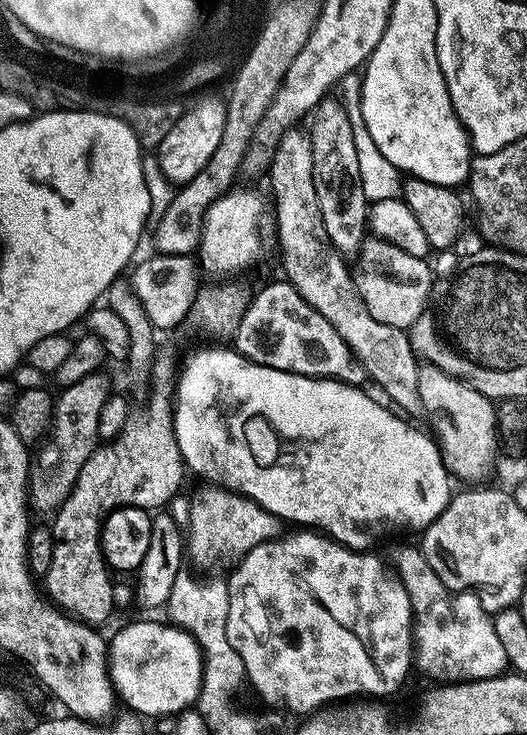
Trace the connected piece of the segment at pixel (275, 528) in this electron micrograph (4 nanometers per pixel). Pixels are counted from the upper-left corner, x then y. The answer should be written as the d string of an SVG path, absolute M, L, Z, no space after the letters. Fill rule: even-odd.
M200 486L192 498L192 506L188 510L188 532L186 528L186 544L196 556L205 556L208 560L220 560L225 556L231 562L239 561L254 546L258 546L266 540L275 539L281 535L282 521L274 514L270 514L265 508L262 508L252 500L245 499L244 496L237 495L236 492L230 492L226 488L215 486Z

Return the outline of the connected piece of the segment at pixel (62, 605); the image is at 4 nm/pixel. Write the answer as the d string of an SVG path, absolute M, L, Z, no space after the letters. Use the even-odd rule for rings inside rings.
M156 392L148 404L148 418L129 419L119 440L105 443L90 454L86 466L78 474L70 494L64 499L61 508L57 508L51 517L50 527L54 550L50 558L50 570L42 578L42 588L48 591L47 599L61 612L82 621L84 624L101 626L114 613L112 603L113 577L110 575L108 562L100 545L100 530L104 520L115 508L143 508L145 510L160 510L163 504L171 502L180 483L186 477L184 459L176 445L176 435L172 425L173 405L170 396L164 392Z

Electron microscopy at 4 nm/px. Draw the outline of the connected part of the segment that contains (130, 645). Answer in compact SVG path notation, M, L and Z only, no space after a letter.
M136 620L133 624L128 624L125 628L120 628L116 632L116 637L110 640L110 671L112 674L112 682L115 691L118 693L119 699L129 704L133 713L139 714L141 717L159 718L162 716L176 716L179 713L189 711L195 705L196 699L200 697L200 687L204 685L204 654L200 650L200 644L196 637L191 633L185 632L183 628L171 623L163 622L159 624L156 620Z

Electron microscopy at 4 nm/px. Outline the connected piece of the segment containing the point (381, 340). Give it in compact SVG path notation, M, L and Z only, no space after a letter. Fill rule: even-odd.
M293 126L281 134L279 140L276 141L276 147L272 154L272 163L267 165L266 172L272 179L272 196L274 201L274 236L280 239L280 254L284 258L284 272L287 283L293 284L298 290L298 294L302 294L302 298L306 302L310 302L310 306L314 306L314 310L318 310L318 314L322 314L322 318L326 318L326 322L330 322L330 326L334 326L334 330L338 330L338 334L342 334L342 338L346 342L346 346L350 346L350 350L356 355L356 360L364 367L367 379L373 380L382 391L388 395L387 399L391 402L398 403L406 410L409 418L423 417L424 407L422 406L422 398L418 398L418 370L420 364L416 351L412 348L412 337L405 329L395 328L394 326L386 326L386 322L378 322L378 318L374 318L370 314L370 310L366 310L366 302L362 302L362 298L356 289L356 277L353 269L350 267L349 261L341 256L338 249L330 242L330 234L326 234L326 226L322 222L322 210L318 210L318 194L314 191L314 154L312 153L312 137L307 131L299 132L299 127Z

